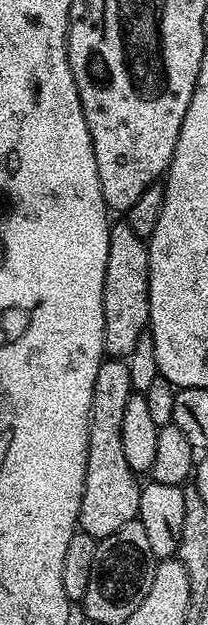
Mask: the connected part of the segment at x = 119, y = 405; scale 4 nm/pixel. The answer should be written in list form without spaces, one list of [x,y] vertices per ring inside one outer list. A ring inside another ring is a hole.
[[[108,357],[97,368],[97,380],[93,384],[87,467],[78,524],[78,529],[97,540],[113,536],[117,528],[136,521],[139,516],[141,482],[125,461],[125,451],[121,445],[121,418],[125,416],[125,404],[129,404],[132,393],[128,363],[121,358]]]

